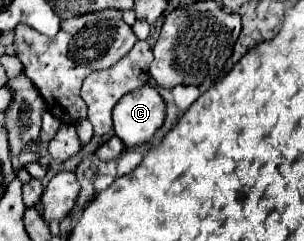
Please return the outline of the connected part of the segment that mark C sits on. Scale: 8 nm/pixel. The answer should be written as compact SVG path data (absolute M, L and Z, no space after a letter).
M141 86L125 94L113 110L115 134L127 148L145 144L165 120L165 102L153 86Z

